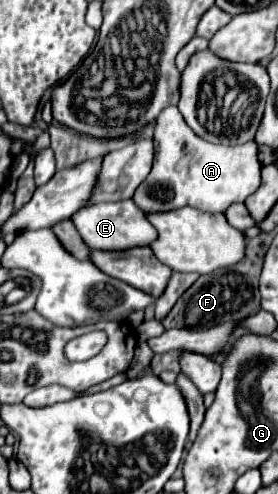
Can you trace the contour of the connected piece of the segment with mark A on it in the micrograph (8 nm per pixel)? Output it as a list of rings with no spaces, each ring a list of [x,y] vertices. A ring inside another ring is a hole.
[[[165,107],[161,111],[161,115],[157,117],[157,123],[155,123],[153,143],[155,143],[153,169],[147,175],[147,179],[137,187],[137,191],[133,195],[135,205],[143,213],[165,213],[165,211],[181,209],[185,205],[195,207],[199,211],[209,211],[209,213],[227,211],[227,207],[231,207],[233,203],[245,201],[261,185],[261,161],[257,157],[259,149],[257,149],[255,141],[249,141],[249,143],[243,143],[243,145],[209,143],[209,141],[197,137],[197,133],[185,123],[185,119],[183,119],[183,115],[179,113],[177,107]]]

